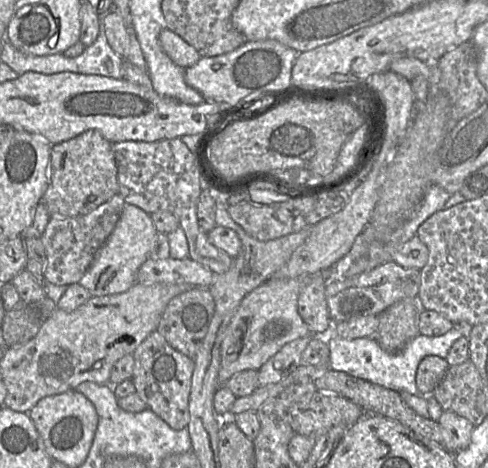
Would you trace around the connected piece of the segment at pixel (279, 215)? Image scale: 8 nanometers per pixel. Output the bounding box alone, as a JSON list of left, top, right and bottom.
[228,202,294,241]

